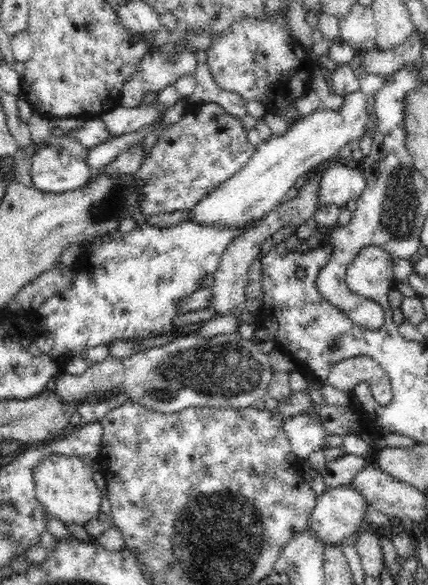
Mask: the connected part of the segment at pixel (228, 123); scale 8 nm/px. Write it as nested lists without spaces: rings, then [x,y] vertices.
[[[214,103],[190,106],[188,116],[167,128],[134,173],[141,187],[141,209],[146,216],[191,210],[213,190],[247,165],[256,150],[247,140],[242,118],[233,117]]]

